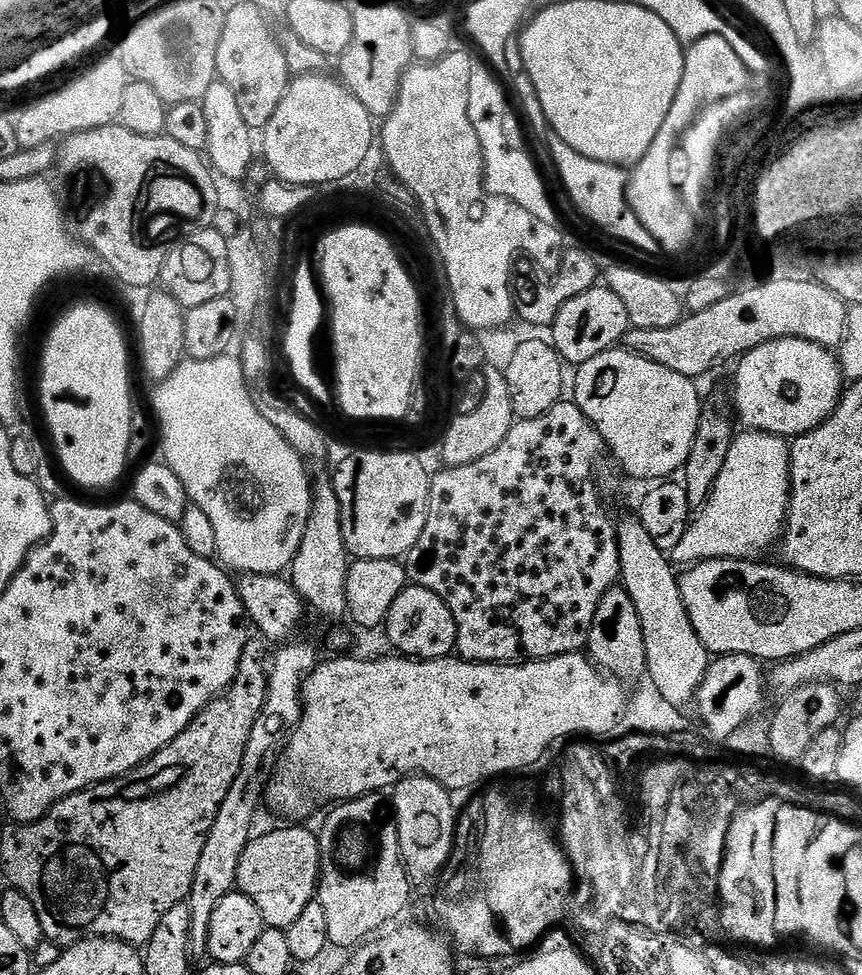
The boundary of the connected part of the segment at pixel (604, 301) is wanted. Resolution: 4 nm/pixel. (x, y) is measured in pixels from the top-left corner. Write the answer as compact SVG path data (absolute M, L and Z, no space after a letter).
M597 286L570 298L560 307L550 325L550 343L565 365L579 366L617 347L629 327L622 298L618 298L618 294L614 294L607 286Z

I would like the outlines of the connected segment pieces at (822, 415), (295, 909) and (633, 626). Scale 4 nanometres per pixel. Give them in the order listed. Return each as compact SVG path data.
M798 337L771 340L739 357L736 366L734 412L745 429L795 438L818 427L840 403L839 359L812 341Z
M276 828L265 836L257 835L244 847L242 862L238 862L236 888L258 910L262 910L265 925L288 929L298 922L302 910L314 903L320 882L320 841L308 828Z
M623 586L611 588L598 602L598 610L594 610L594 622L590 626L586 652L597 669L621 682L636 680L647 673L642 622L638 618L638 610L634 610L634 602L630 602L630 594Z

